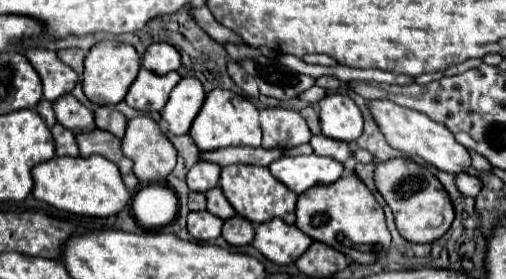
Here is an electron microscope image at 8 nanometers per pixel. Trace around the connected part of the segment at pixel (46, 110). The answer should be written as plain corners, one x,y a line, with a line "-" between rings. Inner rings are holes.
40,100
38,106
36,106
36,112
44,118
44,122
52,128
56,124
56,118
54,118
54,110
52,110
52,102
48,100

